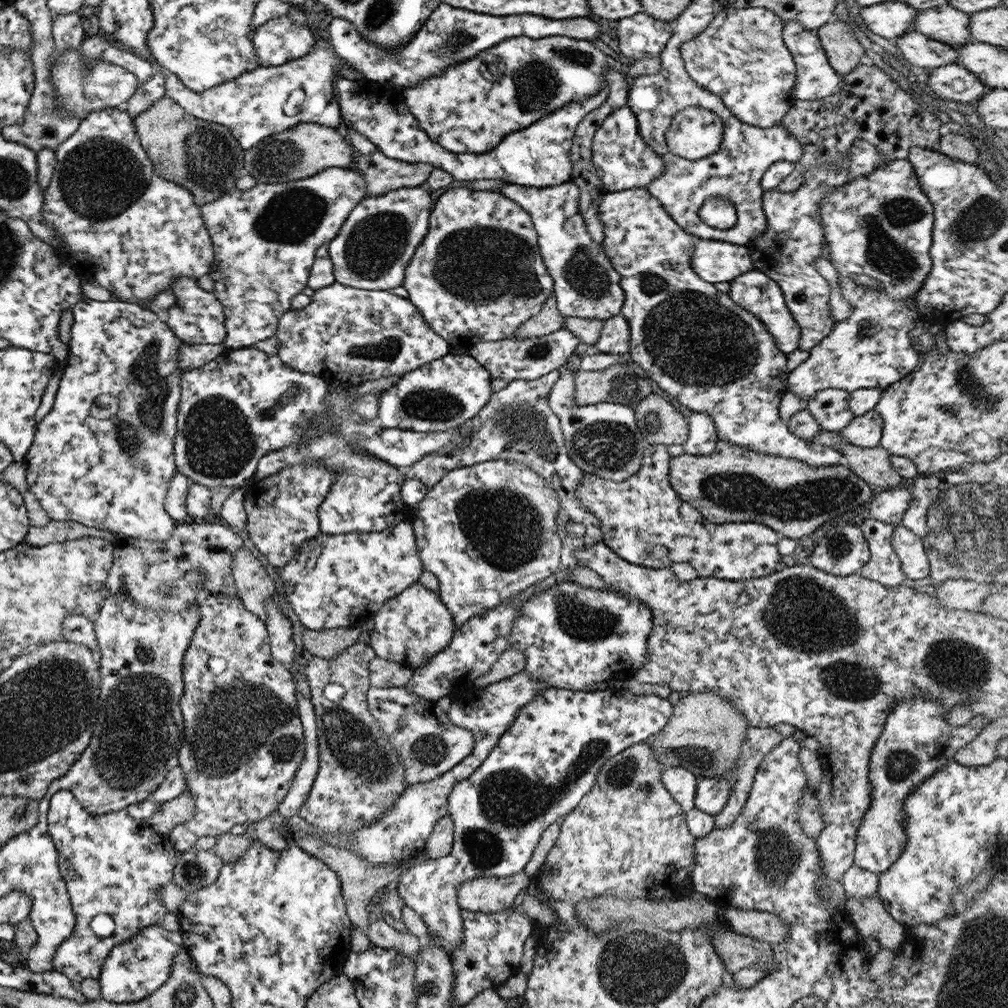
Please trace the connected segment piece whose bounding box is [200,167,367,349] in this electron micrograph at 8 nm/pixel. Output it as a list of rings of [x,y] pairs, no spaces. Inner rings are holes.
[[[332,167],[321,170],[320,173],[312,175],[311,177],[290,181],[288,183],[270,184],[258,182],[256,186],[248,190],[235,187],[230,189],[227,193],[222,194],[222,196],[216,200],[200,207],[206,230],[213,242],[213,270],[208,273],[208,276],[210,276],[210,280],[214,282],[214,289],[211,294],[219,300],[220,305],[223,307],[223,312],[225,313],[227,340],[224,344],[226,348],[241,349],[242,347],[252,347],[254,343],[276,335],[278,320],[288,310],[291,310],[292,298],[303,293],[302,290],[307,287],[308,276],[316,256],[317,248],[320,248],[322,245],[327,245],[328,242],[332,242],[332,238],[338,234],[342,222],[348,218],[351,210],[354,209],[365,196],[367,196],[367,184],[364,178],[362,178],[361,172],[357,172],[354,168],[343,169]]]

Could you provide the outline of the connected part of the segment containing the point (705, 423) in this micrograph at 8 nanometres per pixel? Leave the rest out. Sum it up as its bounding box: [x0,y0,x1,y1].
[683,412,719,456]

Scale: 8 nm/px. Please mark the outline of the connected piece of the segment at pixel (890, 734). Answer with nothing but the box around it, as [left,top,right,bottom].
[854,698,988,875]

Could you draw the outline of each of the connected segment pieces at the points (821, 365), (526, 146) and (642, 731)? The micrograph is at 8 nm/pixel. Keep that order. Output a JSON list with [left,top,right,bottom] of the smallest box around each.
[[787,159,934,400],[335,76,609,187],[396,686,673,958]]

